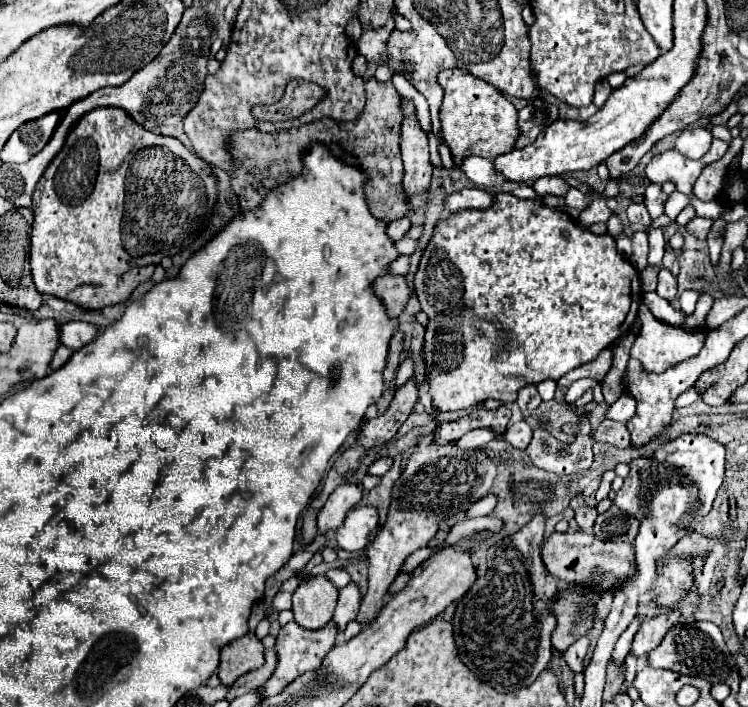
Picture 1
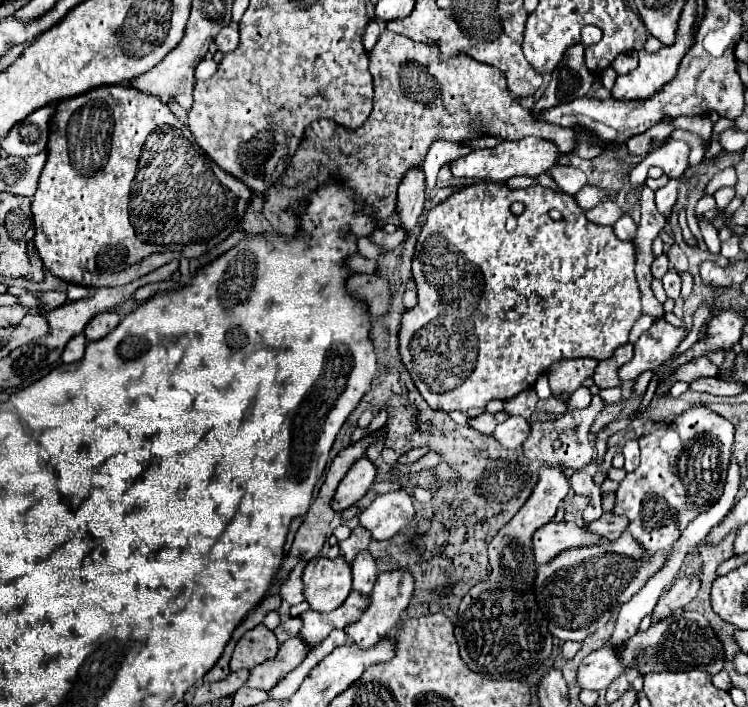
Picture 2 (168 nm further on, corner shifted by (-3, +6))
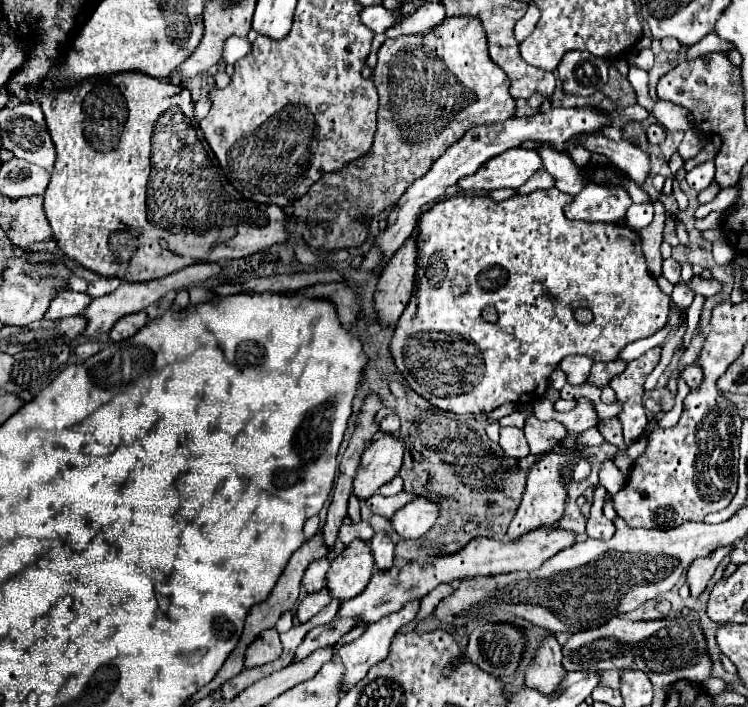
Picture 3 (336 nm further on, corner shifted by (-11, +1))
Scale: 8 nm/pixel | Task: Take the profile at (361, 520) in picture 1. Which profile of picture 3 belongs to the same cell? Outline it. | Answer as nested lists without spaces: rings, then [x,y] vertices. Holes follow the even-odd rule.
[[[415,499],[407,503],[403,509],[399,509],[393,515],[391,523],[393,523],[393,529],[403,539],[419,539],[437,523],[439,515],[441,515],[439,503],[429,499]]]

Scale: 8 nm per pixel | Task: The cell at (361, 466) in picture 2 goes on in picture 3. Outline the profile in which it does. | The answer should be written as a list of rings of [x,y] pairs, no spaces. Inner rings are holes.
[[[379,431],[379,437],[365,449],[353,493],[359,499],[369,499],[381,485],[389,483],[401,469],[405,443],[401,437]]]

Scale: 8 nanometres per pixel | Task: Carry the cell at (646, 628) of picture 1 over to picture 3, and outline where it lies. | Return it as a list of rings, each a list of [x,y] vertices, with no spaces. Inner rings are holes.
[[[731,545],[729,547],[719,547],[715,549],[713,553],[709,553],[707,557],[699,557],[691,563],[691,567],[687,569],[687,583],[689,583],[689,589],[691,589],[691,595],[697,597],[699,593],[705,591],[709,579],[713,577],[717,565],[723,561],[723,557],[727,553],[731,553]]]

